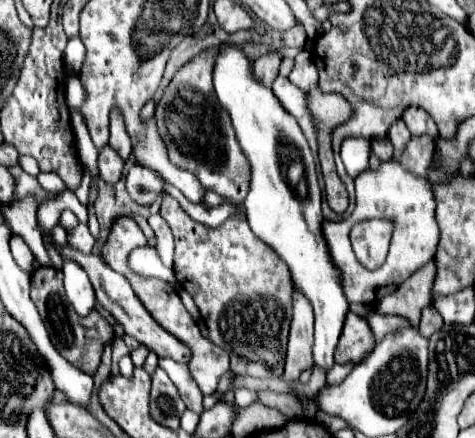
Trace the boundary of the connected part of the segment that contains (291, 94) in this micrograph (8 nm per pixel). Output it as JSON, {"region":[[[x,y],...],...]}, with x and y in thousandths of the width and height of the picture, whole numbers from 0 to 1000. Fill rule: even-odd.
{"region":[[[583,174],[583,183],[575,187],[575,210],[587,224],[587,237],[596,237],[596,247],[604,247],[604,256],[613,256],[613,265],[621,265],[621,274],[629,279],[629,288],[634,288],[634,297],[638,297],[638,306],[642,306],[642,315],[646,315],[663,361],[665,386],[674,386],[667,315],[663,315],[663,283],[659,283],[655,256],[642,242],[642,215],[625,196],[617,196],[604,178],[596,178],[596,174]]]}

